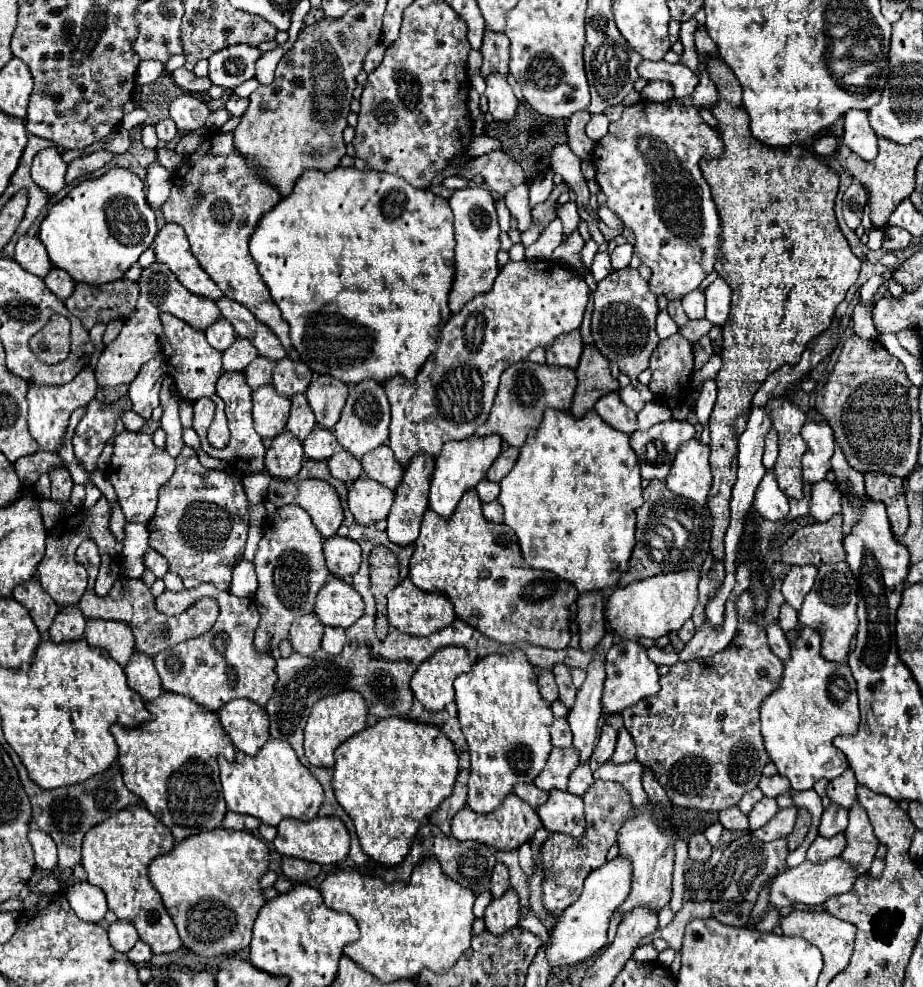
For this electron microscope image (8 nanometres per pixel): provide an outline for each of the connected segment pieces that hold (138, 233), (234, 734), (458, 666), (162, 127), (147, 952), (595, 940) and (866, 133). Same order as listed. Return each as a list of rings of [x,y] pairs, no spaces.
[[[113,168],[105,176],[83,180],[59,204],[55,204],[45,216],[45,220],[41,222],[39,240],[47,248],[49,258],[55,268],[61,268],[67,274],[71,274],[75,282],[85,282],[90,286],[99,287],[107,282],[115,282],[123,278],[129,266],[137,262],[137,258],[151,246],[155,234],[157,234],[155,212],[147,204],[143,182],[139,180],[139,176],[135,176],[129,170]]]
[[[231,700],[219,712],[219,722],[237,750],[253,756],[269,740],[267,712],[251,700]]]
[[[447,646],[443,650],[437,650],[419,666],[411,678],[415,698],[431,712],[443,710],[449,702],[453,702],[453,680],[459,674],[469,672],[471,666],[473,660],[465,648]]]
[[[171,118],[157,122],[155,130],[157,130],[159,140],[163,140],[163,142],[169,142],[169,140],[173,140],[177,136],[177,126],[175,126],[175,122]]]
[[[139,940],[139,942],[127,952],[127,956],[129,956],[129,960],[131,960],[133,964],[147,964],[147,962],[151,960],[153,952],[151,952],[151,948],[149,948],[145,942]]]
[[[619,854],[611,862],[605,862],[601,868],[593,870],[583,886],[583,892],[575,904],[571,904],[559,918],[551,932],[551,944],[547,948],[547,958],[551,968],[565,968],[569,964],[579,964],[589,960],[607,944],[609,918],[631,892],[631,860]]]
[[[851,110],[845,114],[845,128],[841,144],[863,160],[873,160],[877,156],[877,138],[869,126],[867,112]]]

